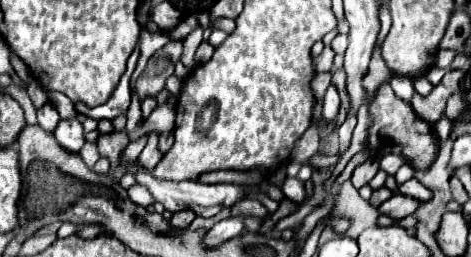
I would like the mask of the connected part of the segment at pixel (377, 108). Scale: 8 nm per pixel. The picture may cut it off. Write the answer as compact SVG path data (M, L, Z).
M385 83L373 97L373 103L371 103L371 117L373 117L373 123L371 123L371 131L369 131L369 141L367 141L367 147L371 151L371 155L375 157L381 157L381 153L401 153L405 155L407 161L411 161L415 165L415 169L423 171L427 169L433 159L437 157L437 151L439 151L439 141L437 137L431 133L431 125L421 121L415 111L411 109L411 105L403 103L401 99L395 97L393 89L389 83Z

